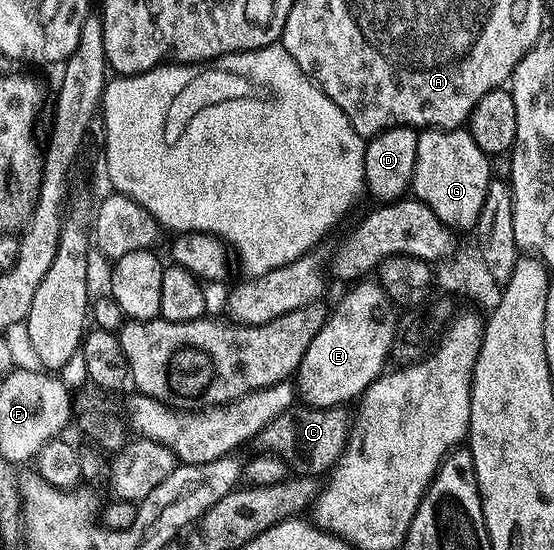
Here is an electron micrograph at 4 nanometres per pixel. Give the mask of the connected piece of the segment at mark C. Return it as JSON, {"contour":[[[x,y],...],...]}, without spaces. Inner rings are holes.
{"contour":[[[300,405],[283,411],[270,425],[262,428],[254,440],[255,450],[283,459],[284,466],[296,477],[324,477],[340,459],[348,440],[350,415],[343,406],[309,407]]]}

